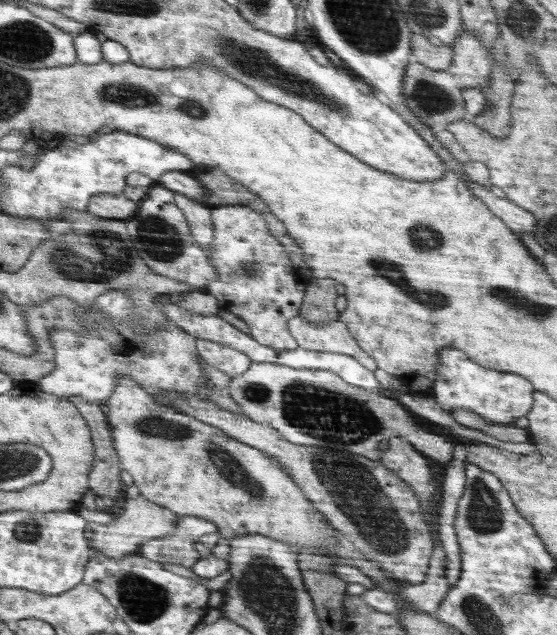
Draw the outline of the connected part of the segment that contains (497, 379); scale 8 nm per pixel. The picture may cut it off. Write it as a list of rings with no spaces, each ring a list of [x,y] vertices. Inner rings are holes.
[[[446,348],[440,355],[438,377],[434,383],[433,397],[448,413],[456,409],[469,409],[493,424],[511,425],[519,417],[528,415],[533,407],[536,390],[529,378],[521,374],[495,370],[473,362],[463,351]]]

